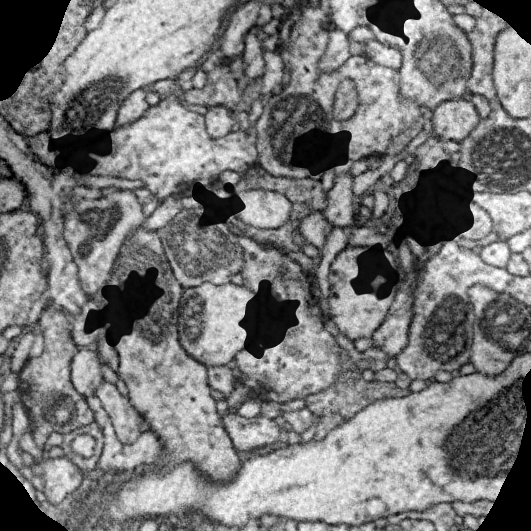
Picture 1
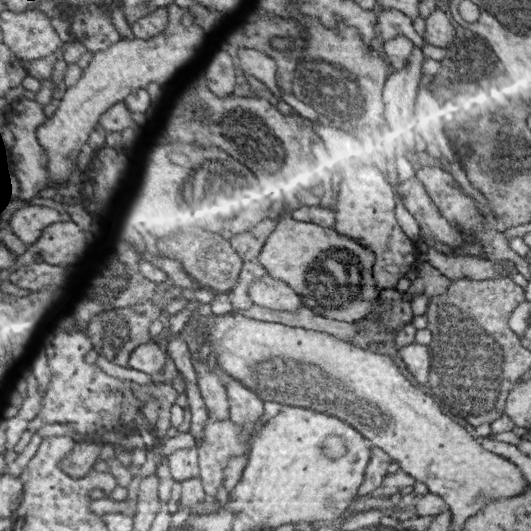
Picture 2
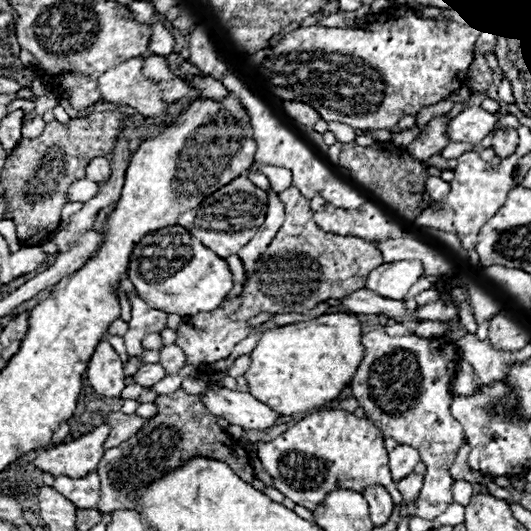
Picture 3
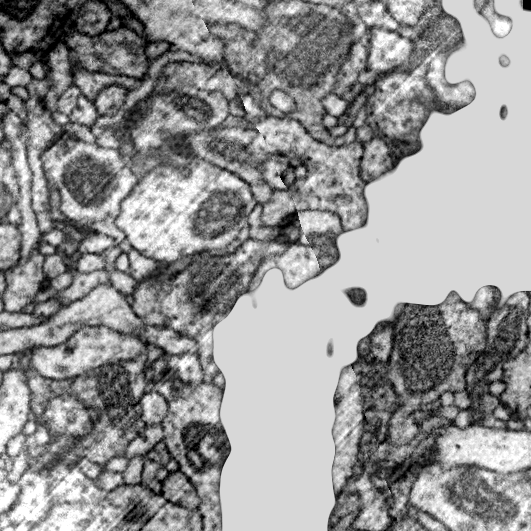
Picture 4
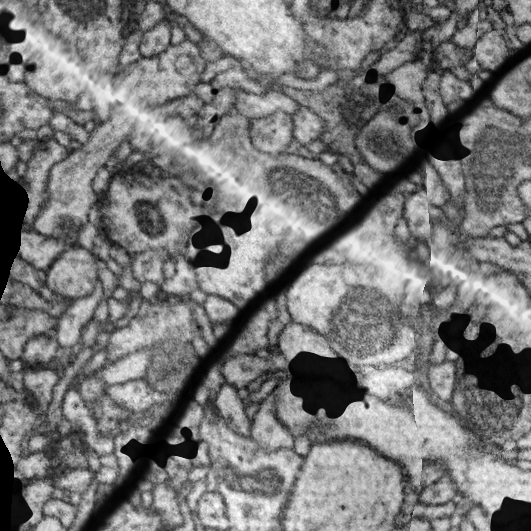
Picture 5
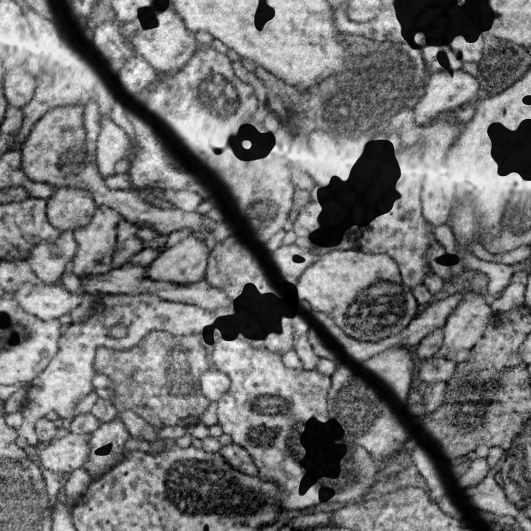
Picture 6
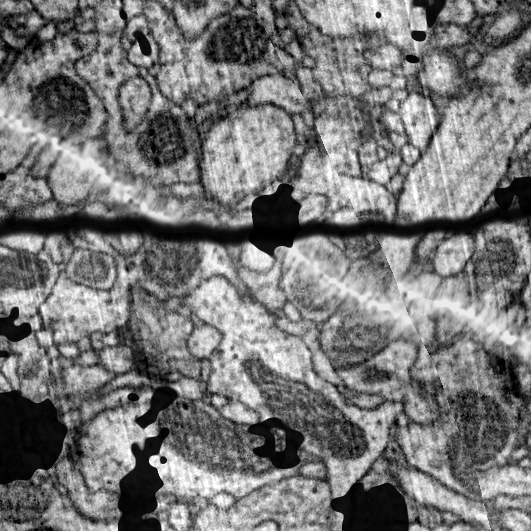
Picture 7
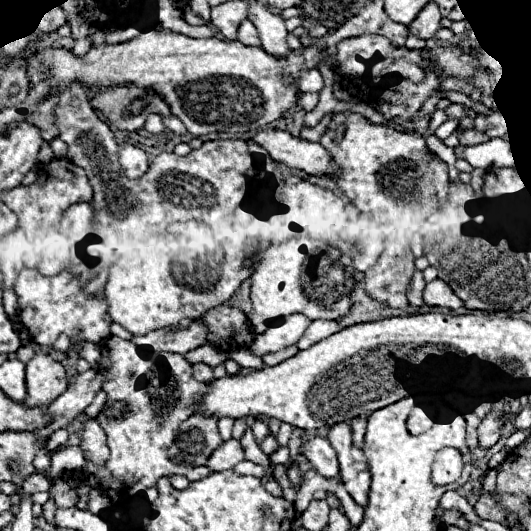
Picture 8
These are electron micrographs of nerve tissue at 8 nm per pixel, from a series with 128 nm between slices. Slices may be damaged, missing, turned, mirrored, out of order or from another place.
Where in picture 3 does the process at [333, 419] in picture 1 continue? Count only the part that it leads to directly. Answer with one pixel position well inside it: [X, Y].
[124, 425]

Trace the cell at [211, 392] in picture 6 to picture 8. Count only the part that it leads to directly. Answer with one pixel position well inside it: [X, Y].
[231, 452]

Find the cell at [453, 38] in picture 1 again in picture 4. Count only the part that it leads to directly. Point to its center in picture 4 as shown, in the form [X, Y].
[106, 306]

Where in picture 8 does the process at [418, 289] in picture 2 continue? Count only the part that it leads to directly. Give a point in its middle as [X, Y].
[388, 281]

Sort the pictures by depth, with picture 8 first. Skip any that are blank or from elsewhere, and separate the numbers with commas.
8, 2, 5, 4, 6, 3, 7, 1

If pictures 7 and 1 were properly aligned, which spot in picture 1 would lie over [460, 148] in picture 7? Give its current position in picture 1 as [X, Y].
[205, 454]

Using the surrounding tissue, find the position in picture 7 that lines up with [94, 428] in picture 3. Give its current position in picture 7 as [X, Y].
[434, 61]

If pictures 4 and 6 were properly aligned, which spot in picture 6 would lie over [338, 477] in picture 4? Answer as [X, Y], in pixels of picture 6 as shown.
[402, 456]

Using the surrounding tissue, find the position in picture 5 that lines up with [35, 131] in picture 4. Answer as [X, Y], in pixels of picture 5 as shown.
[109, 158]

